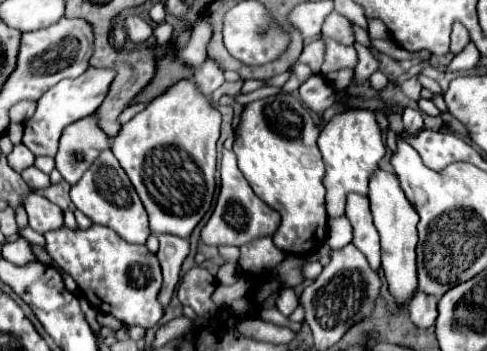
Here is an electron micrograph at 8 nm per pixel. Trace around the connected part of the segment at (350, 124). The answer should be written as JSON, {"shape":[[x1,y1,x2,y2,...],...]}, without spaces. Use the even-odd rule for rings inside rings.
{"shape":[[346,110,334,116,322,130,318,146,326,164,326,214,338,218,346,210,346,196,350,192,368,196,368,182,380,168,380,160,386,154,382,132,370,110]]}

